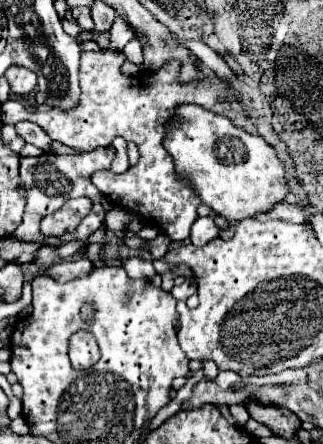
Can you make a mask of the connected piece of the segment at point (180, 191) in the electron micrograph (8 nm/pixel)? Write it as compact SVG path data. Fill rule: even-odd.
M101 50L83 52L79 66L81 98L71 110L33 110L27 120L37 122L55 142L77 148L79 152L90 152L97 146L109 146L115 136L123 136L135 142L139 148L139 162L127 172L96 171L91 181L103 196L119 198L119 204L135 214L145 214L155 226L167 232L171 240L187 240L193 222L197 220L197 206L201 198L189 178L179 178L171 154L165 150L165 126L175 118L175 110L181 104L197 104L213 114L229 118L237 128L253 132L249 128L249 116L237 104L233 88L211 70L201 70L195 82L179 82L181 62L171 60L159 70L143 70L139 76L127 76L121 72L125 62L123 52Z

